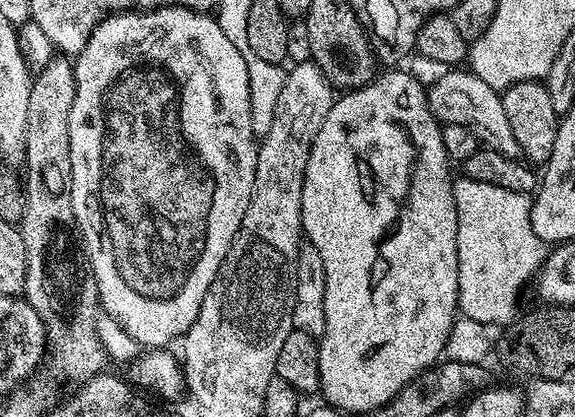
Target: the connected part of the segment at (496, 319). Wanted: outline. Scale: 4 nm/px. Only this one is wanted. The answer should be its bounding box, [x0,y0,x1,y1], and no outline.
[453,176,549,327]

